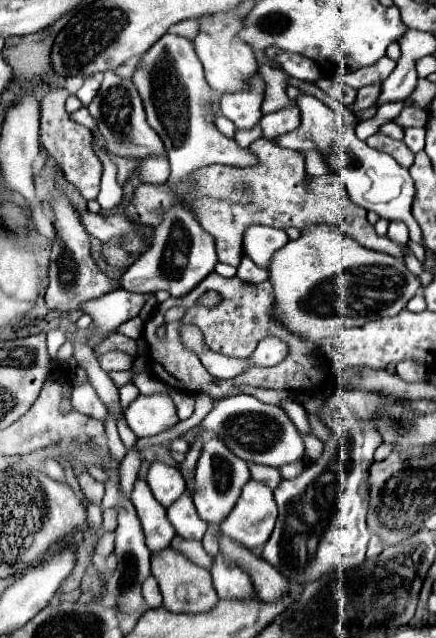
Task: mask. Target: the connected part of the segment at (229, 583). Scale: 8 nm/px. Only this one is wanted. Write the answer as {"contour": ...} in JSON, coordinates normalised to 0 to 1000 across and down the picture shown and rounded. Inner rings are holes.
{"contour":[[[507,870],[493,873],[484,895],[489,895],[489,920],[502,933],[502,939],[585,936],[571,901],[562,895],[548,895],[548,889],[521,889]]]}

